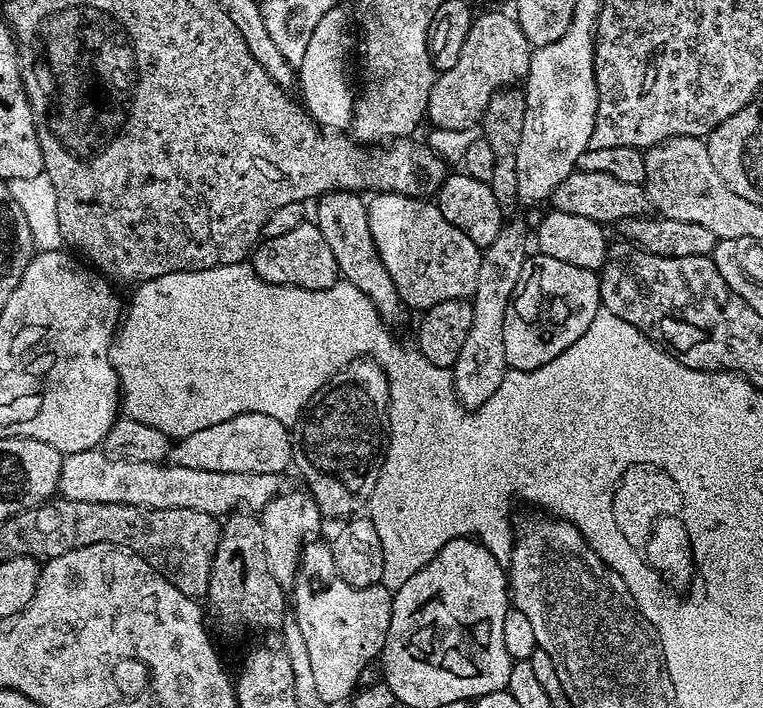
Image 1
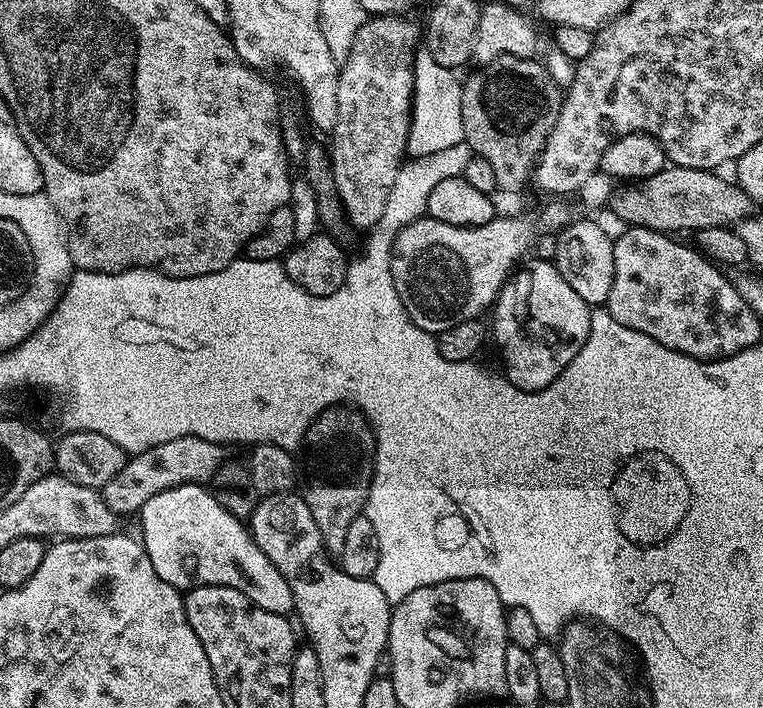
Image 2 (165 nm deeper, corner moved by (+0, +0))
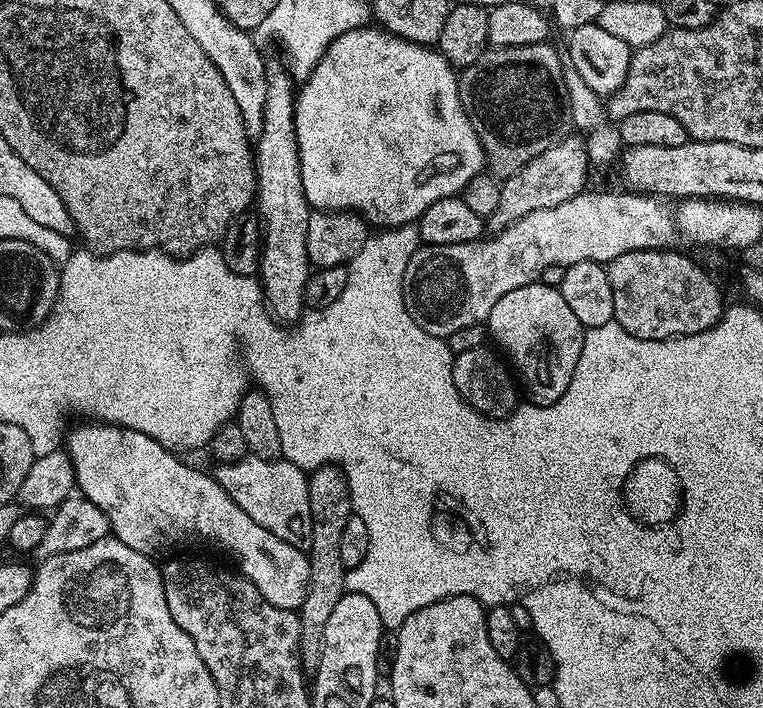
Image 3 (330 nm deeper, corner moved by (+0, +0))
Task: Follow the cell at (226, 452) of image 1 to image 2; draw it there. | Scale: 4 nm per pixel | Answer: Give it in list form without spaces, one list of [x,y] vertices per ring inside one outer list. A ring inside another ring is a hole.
[[[174,438],[170,442],[162,442],[162,446],[150,446],[150,450],[142,450],[129,455],[125,459],[122,470],[110,478],[102,489],[106,506],[117,514],[123,512],[139,513],[140,508],[154,494],[162,490],[170,490],[183,484],[204,484],[211,481],[218,466],[226,459],[225,449],[214,442],[206,442],[204,438]]]

